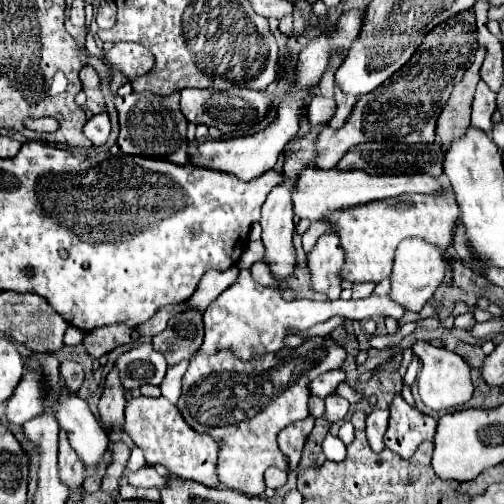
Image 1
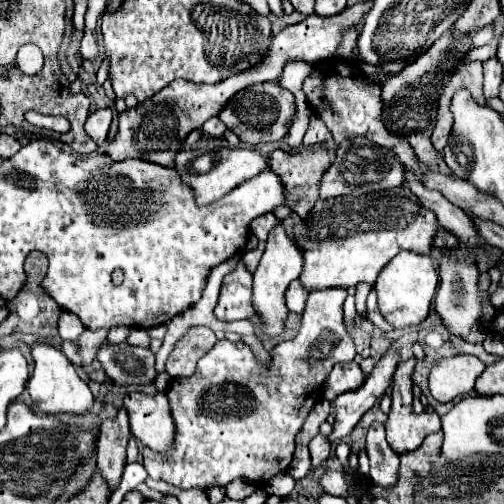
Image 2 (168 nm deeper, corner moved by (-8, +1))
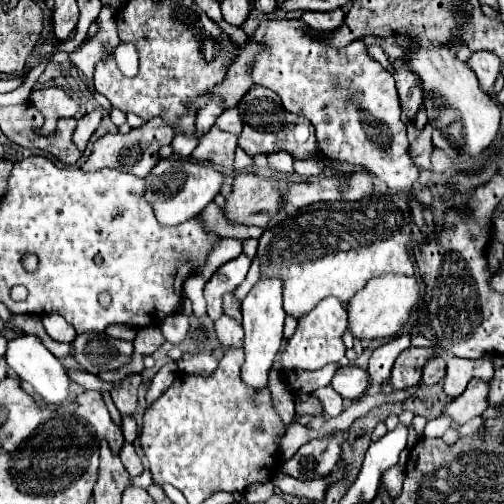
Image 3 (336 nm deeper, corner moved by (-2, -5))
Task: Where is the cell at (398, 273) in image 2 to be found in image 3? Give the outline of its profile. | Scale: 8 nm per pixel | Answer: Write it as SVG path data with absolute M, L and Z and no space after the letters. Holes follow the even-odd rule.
M380 275L370 279L362 291L358 291L348 305L348 329L358 339L388 339L402 333L402 327L410 323L412 309L422 297L422 281L408 275Z

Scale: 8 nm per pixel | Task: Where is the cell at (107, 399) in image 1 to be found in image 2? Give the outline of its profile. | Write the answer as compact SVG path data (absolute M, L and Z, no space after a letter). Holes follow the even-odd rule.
M122 407L116 419L106 419L100 427L98 439L98 471L108 481L108 487L114 491L120 485L122 471L126 467L126 445L130 437L130 423L126 409Z

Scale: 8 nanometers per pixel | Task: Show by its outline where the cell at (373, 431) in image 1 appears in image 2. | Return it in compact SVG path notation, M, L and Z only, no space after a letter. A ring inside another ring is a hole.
M372 423L366 437L366 453L370 459L370 477L374 485L384 485L384 489L396 485L400 457L390 449L382 423Z

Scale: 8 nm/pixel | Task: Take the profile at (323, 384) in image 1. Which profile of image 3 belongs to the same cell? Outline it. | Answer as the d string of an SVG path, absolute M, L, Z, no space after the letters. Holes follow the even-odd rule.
M356 365L342 367L334 373L332 387L344 399L360 399L368 387L368 373Z

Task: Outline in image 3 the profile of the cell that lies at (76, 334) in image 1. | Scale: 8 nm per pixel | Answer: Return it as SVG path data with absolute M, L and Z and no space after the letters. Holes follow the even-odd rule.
M44 315L42 317L44 329L46 333L54 339L54 341L62 343L70 343L76 337L74 327L66 323L66 319L62 319L62 315Z

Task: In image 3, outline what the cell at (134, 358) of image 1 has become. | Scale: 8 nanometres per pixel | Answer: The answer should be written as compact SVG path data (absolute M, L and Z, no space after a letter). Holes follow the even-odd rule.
M106 333L102 335L78 335L72 341L72 357L76 363L82 365L82 369L86 369L88 373L92 373L92 369L98 371L110 371L110 369L118 369L126 363L132 361L132 343L130 341L122 341L122 339L112 339Z

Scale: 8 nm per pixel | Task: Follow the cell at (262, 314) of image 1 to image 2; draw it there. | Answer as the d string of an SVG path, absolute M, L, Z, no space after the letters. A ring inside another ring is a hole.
M242 261L236 263L234 271L228 273L220 287L220 297L216 303L216 317L220 321L236 321L254 317L252 309L252 273L246 269Z

